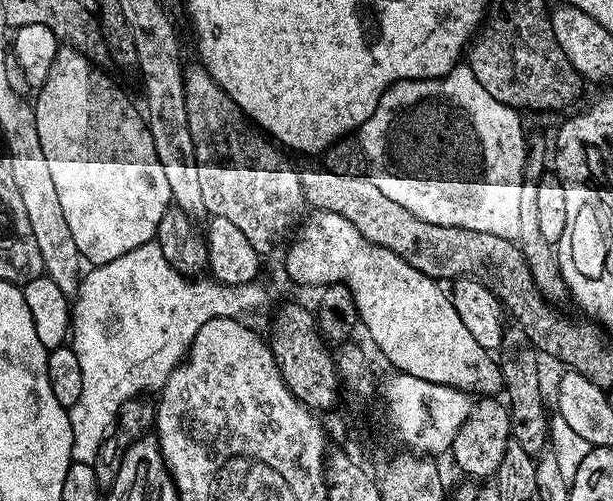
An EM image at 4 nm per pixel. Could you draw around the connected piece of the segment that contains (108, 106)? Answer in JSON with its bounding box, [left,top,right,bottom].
[34,47,173,266]

